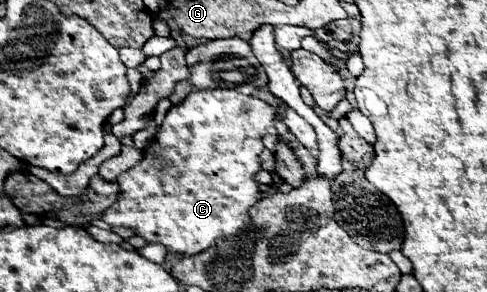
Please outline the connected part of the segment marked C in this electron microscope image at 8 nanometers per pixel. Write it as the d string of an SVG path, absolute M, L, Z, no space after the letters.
M196 89L196 91L190 91L182 103L178 105L172 105L170 111L166 113L156 137L154 137L154 145L150 141L150 145L144 149L144 159L124 171L120 177L118 177L118 185L122 187L120 195L118 195L118 201L108 209L104 211L102 215L102 221L106 221L108 225L112 227L128 227L128 229L134 229L136 235L140 235L142 239L146 239L148 243L160 243L164 245L166 249L172 249L176 253L182 253L182 255L196 255L200 251L206 251L210 247L216 245L216 241L220 239L228 239L228 237L234 237L236 233L244 231L248 225L250 225L250 207L254 207L260 199L262 199L262 191L260 191L260 183L254 179L258 171L262 171L262 161L260 161L260 153L264 151L264 135L268 133L274 133L274 121L276 121L276 109L272 105L268 105L266 101L258 99L258 97L252 97L252 95L242 95L240 91L236 89Z

